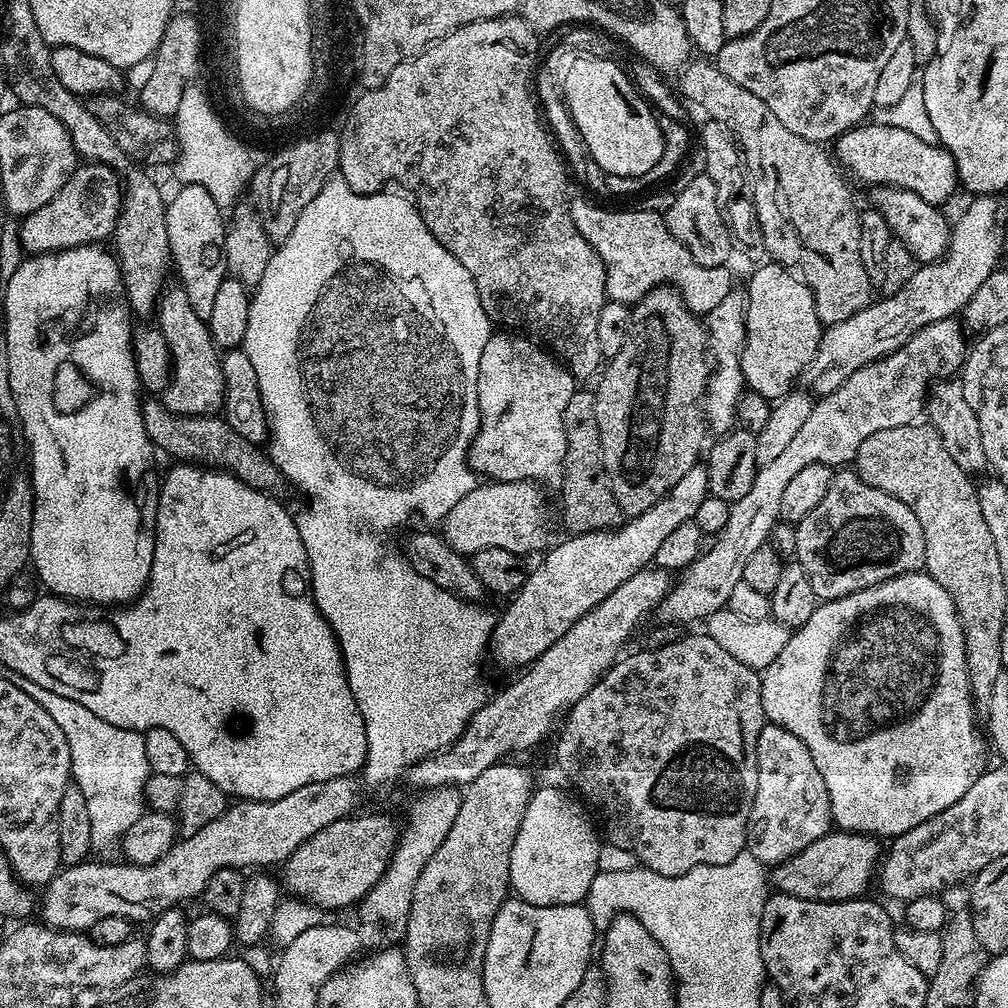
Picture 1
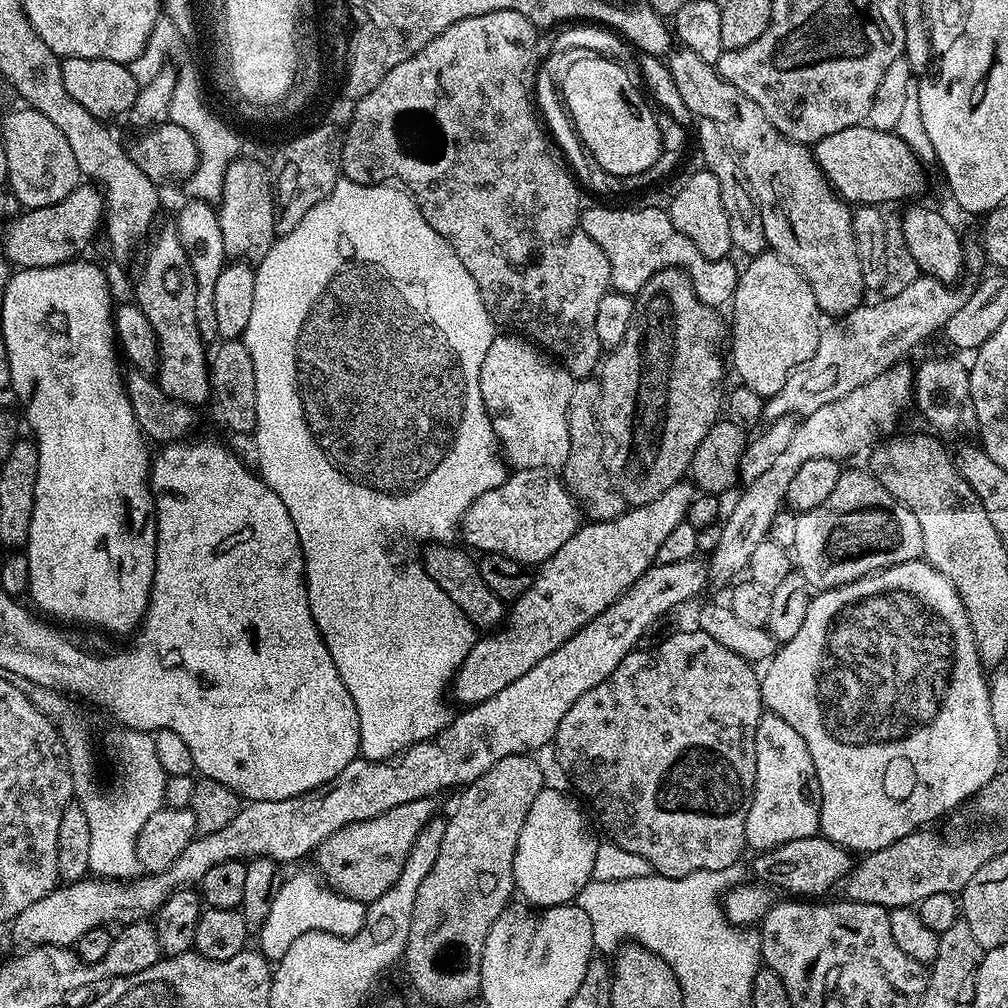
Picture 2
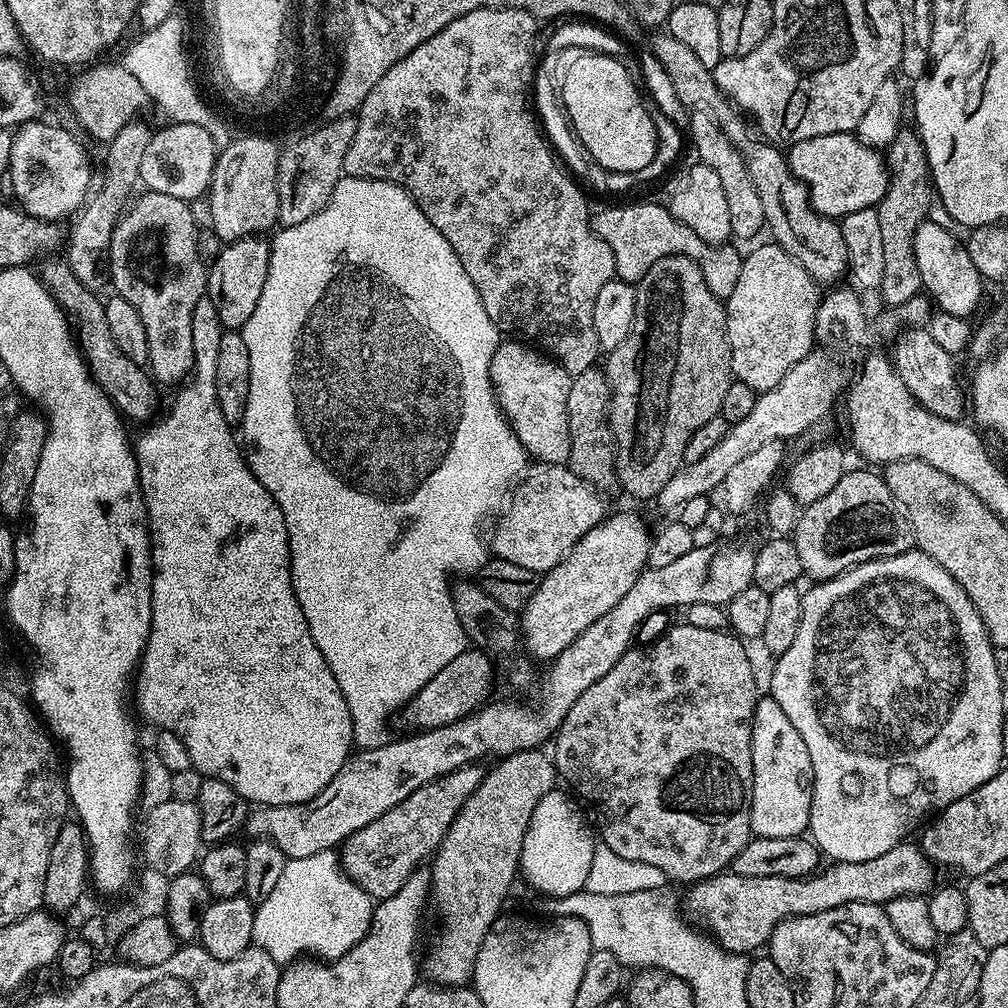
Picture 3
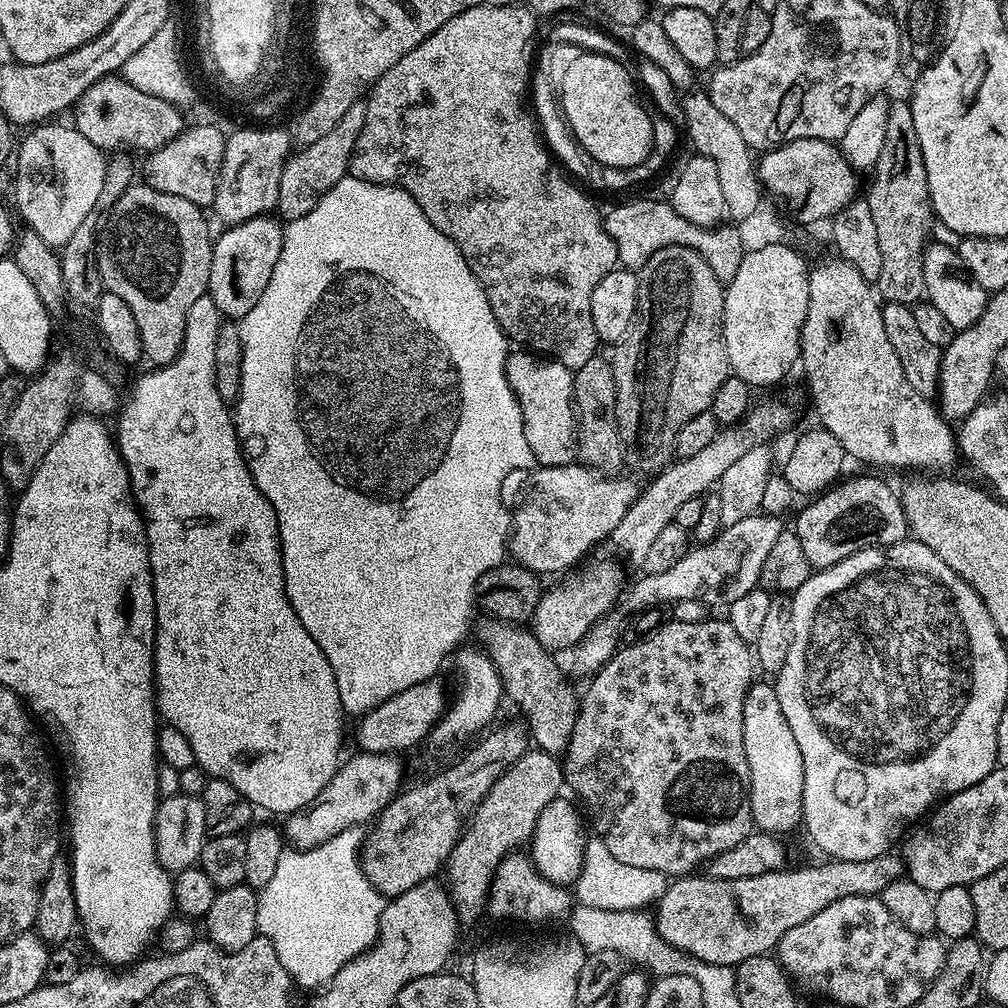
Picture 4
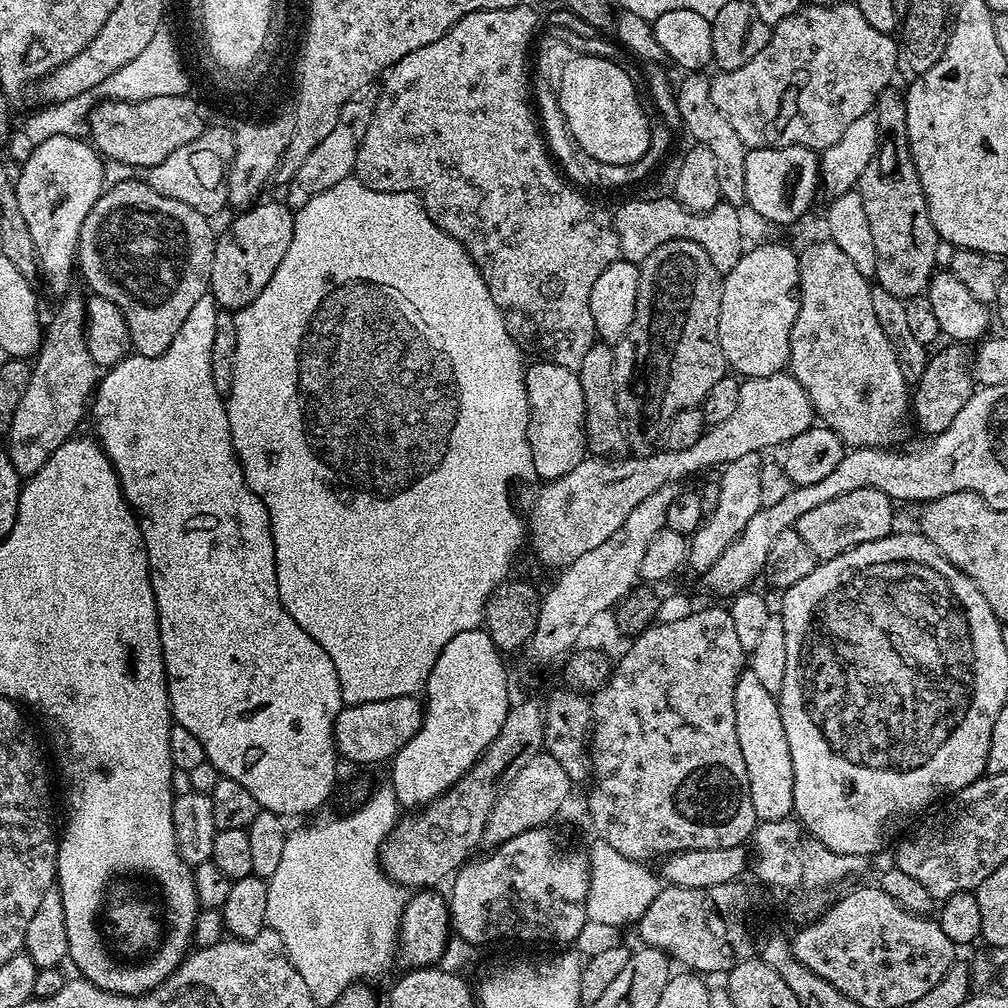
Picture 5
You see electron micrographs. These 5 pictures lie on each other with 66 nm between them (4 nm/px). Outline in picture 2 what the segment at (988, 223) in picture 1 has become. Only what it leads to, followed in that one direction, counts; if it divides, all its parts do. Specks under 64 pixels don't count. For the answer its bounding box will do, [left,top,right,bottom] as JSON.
[764,275,965,422]

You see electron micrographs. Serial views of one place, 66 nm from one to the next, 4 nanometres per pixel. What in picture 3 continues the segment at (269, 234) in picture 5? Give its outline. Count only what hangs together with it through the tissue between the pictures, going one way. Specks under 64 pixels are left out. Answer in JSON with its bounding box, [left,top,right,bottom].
[206,235,271,330]

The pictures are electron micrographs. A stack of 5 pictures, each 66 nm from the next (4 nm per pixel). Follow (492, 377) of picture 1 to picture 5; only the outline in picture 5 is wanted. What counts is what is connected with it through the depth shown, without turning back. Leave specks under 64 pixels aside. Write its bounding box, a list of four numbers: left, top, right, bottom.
[524,360,586,482]

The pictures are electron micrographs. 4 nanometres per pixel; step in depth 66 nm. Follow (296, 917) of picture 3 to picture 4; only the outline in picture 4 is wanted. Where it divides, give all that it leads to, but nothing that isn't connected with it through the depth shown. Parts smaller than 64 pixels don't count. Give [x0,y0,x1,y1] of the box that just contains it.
[257,827,385,988]

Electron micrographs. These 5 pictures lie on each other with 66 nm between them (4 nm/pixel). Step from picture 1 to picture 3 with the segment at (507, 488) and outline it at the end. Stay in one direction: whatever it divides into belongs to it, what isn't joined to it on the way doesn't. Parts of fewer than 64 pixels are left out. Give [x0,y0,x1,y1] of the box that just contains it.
[490,463,606,574]

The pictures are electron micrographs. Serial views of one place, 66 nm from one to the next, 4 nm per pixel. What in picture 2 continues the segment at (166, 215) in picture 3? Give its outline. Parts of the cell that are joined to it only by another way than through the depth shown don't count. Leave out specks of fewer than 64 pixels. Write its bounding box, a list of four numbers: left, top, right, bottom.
[134,227,212,406]

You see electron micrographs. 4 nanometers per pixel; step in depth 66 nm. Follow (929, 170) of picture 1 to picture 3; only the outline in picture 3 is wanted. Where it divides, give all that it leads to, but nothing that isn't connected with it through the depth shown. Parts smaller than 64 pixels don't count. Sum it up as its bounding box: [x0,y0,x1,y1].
[786,132,888,218]

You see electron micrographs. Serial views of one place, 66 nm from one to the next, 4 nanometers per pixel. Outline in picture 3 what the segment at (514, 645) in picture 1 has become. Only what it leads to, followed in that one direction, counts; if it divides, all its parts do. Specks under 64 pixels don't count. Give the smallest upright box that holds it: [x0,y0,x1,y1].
[402,512,652,730]

